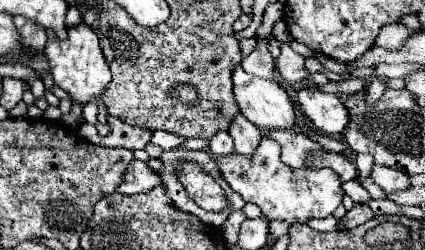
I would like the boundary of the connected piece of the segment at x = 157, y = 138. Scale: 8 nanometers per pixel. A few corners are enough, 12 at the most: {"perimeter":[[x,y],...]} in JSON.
{"perimeter":[[154,131],[152,143],[162,149],[182,145],[186,139],[168,131]]}

